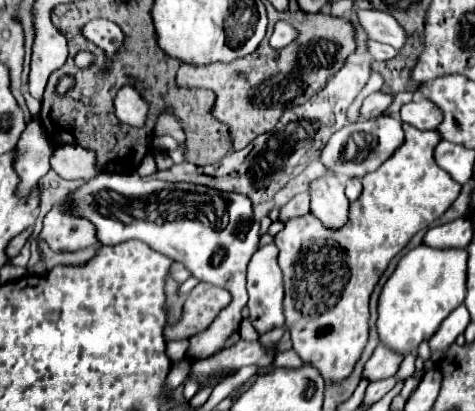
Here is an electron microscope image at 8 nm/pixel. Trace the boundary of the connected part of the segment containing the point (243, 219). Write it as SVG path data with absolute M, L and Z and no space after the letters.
M133 171L124 174L104 172L96 178L92 178L92 182L86 182L76 192L72 192L70 198L72 198L74 214L86 216L96 224L100 244L118 244L118 242L126 242L130 238L138 238L138 240L150 244L150 248L154 248L156 252L162 252L162 254L170 256L172 260L184 264L192 272L192 276L196 276L198 280L218 284L232 294L230 308L224 308L220 312L218 320L214 320L214 326L210 326L206 332L200 332L190 338L188 356L192 356L192 358L212 356L230 334L238 332L240 320L242 320L240 310L248 302L246 266L260 244L260 222L256 222L252 216L252 202L248 196L236 194L236 192L222 192L222 190L202 186L202 184L144 180L138 176L136 171Z

